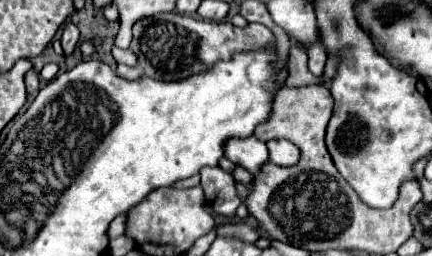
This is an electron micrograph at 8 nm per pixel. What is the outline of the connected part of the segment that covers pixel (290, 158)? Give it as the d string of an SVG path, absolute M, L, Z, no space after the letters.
M272 139L266 145L270 151L270 161L276 165L296 165L300 159L300 153L294 147L294 143L286 139Z

